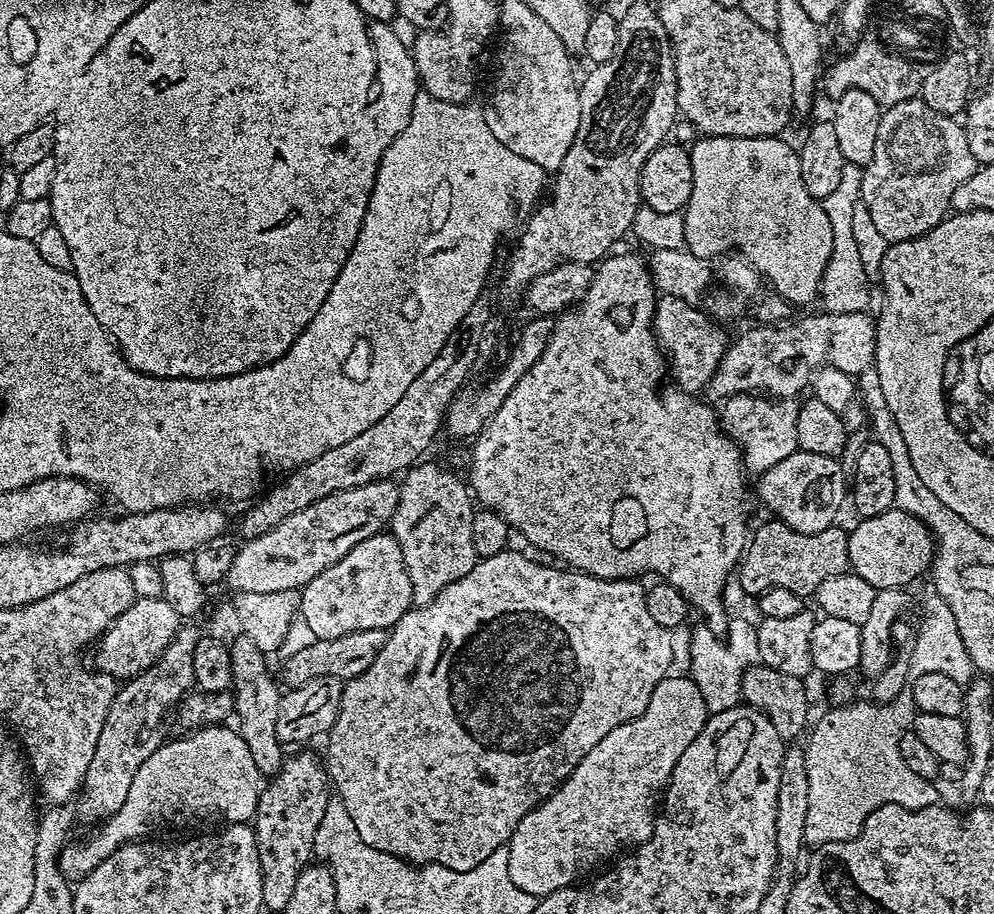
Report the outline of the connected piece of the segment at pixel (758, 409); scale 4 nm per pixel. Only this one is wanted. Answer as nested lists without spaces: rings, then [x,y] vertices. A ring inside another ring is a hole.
[[[756,394],[730,396],[723,401],[718,418],[723,431],[740,446],[742,464],[749,473],[762,474],[798,451],[798,404],[792,398],[761,398]]]

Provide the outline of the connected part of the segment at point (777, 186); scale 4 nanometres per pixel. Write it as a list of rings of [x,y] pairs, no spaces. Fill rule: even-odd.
[[[755,136],[740,138],[740,156],[752,156],[752,164],[772,164],[772,168],[752,168],[752,200],[748,200],[748,180],[740,180],[740,220],[708,220],[704,236],[684,236],[687,251],[697,261],[705,262],[711,256],[723,257],[733,244],[735,251],[747,260],[761,277],[773,284],[775,295],[787,300],[789,305],[808,304],[820,292],[820,279],[830,258],[832,231],[830,218],[823,203],[816,200],[802,183],[800,154],[780,136]],[[720,228],[740,228],[740,232],[720,232]]]

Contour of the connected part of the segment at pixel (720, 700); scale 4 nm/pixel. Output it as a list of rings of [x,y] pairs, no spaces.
[[[733,617],[725,632],[728,645],[724,644],[721,637],[717,637],[706,624],[700,624],[689,635],[691,642],[691,666],[689,668],[690,678],[699,688],[706,708],[710,714],[721,713],[722,710],[732,709],[741,701],[741,678],[744,671],[755,667],[760,661],[758,654],[758,638],[756,627],[752,622],[744,618]]]

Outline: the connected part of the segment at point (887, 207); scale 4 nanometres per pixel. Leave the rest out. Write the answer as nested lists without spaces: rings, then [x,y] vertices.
[[[919,98],[887,105],[880,113],[878,138],[874,142],[874,158],[863,165],[860,178],[860,204],[868,211],[872,228],[884,242],[912,240],[924,236],[935,224],[949,215],[954,190],[976,172],[978,165],[970,154],[964,125],[959,119],[930,110]]]

